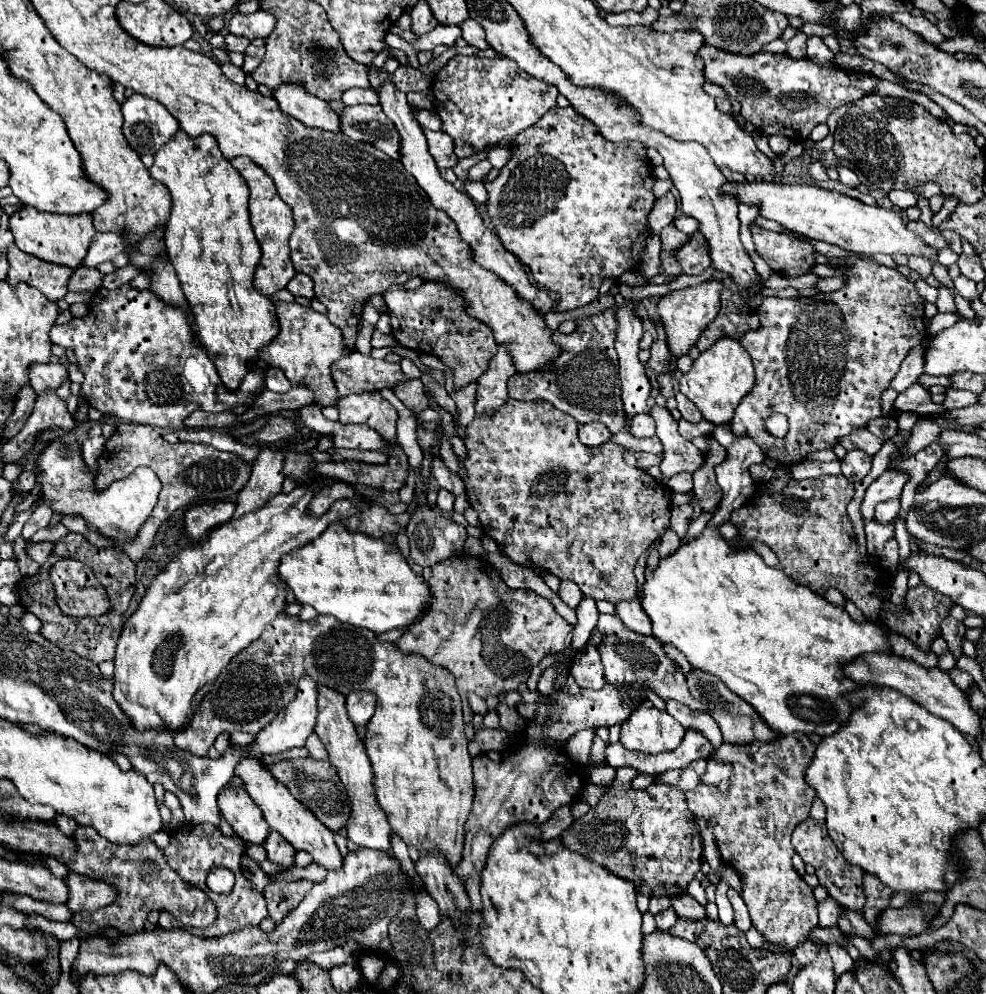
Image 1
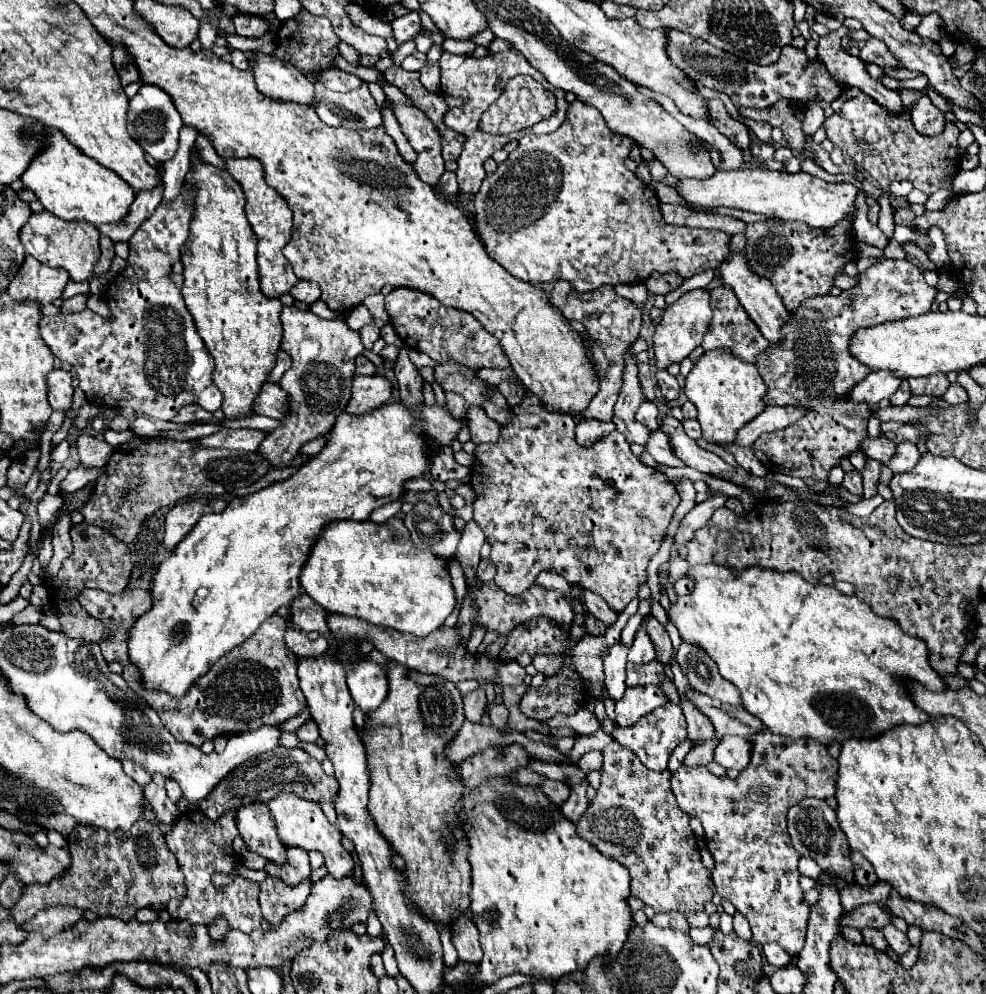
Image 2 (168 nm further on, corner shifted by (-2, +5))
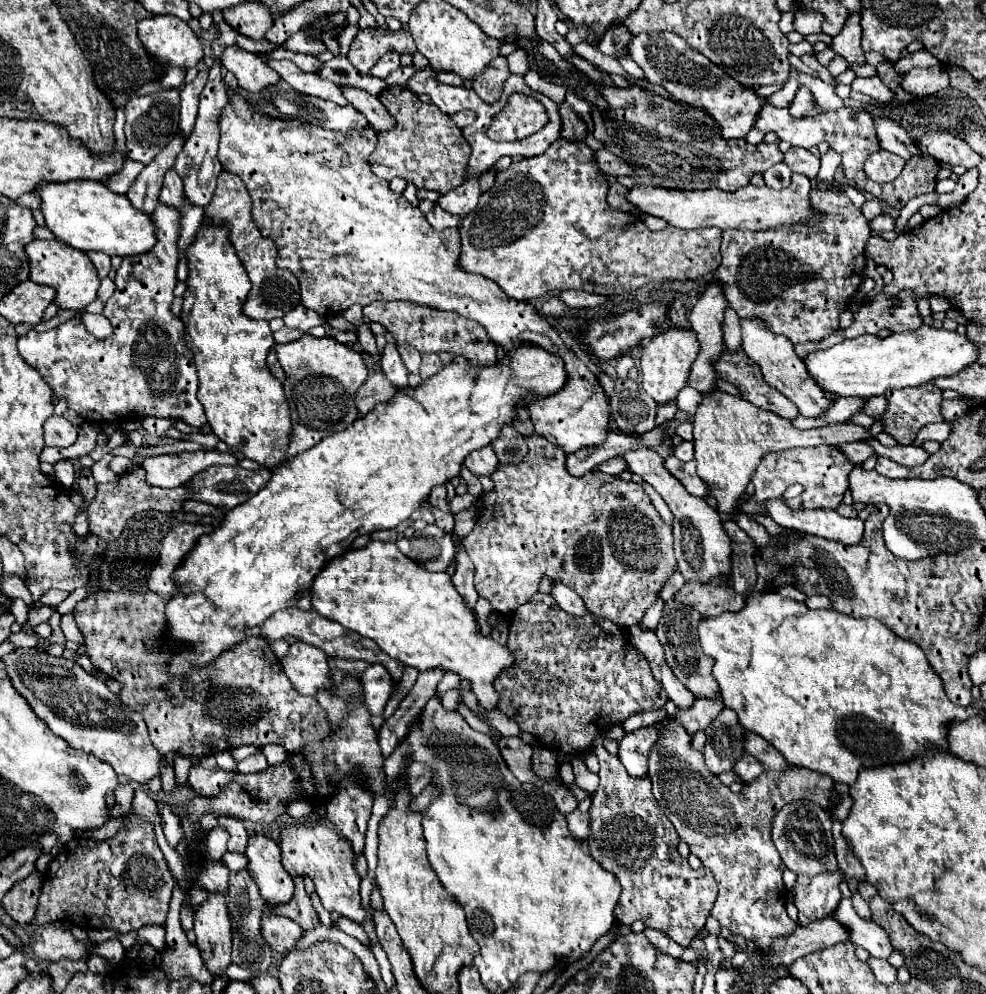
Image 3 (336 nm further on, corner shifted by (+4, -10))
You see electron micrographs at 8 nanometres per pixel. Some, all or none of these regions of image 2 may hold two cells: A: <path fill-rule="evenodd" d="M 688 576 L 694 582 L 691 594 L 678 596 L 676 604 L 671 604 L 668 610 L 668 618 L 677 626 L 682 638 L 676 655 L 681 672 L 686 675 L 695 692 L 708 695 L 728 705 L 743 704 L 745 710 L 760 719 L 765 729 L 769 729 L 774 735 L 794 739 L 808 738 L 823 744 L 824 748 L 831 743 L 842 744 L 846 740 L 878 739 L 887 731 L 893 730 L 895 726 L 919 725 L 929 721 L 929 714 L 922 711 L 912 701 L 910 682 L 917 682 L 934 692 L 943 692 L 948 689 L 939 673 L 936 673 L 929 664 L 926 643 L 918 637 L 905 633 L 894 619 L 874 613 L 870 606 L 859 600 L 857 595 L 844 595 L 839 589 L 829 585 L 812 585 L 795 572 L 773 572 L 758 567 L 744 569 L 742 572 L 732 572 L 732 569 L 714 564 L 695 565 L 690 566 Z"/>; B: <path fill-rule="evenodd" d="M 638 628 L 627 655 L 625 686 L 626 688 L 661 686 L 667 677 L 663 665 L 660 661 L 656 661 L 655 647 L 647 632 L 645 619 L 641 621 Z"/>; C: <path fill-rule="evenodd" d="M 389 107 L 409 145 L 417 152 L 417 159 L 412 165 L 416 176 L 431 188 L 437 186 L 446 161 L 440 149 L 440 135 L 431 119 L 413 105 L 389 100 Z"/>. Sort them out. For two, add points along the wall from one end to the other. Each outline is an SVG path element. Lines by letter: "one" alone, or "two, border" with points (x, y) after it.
A: two, border (682, 640), (693, 641), (700, 646), (716, 664), (718, 672), (738, 691), (742, 703)
B: two, border (655, 660), (650, 660), (640, 665), (630, 661), (627, 662)
C: one

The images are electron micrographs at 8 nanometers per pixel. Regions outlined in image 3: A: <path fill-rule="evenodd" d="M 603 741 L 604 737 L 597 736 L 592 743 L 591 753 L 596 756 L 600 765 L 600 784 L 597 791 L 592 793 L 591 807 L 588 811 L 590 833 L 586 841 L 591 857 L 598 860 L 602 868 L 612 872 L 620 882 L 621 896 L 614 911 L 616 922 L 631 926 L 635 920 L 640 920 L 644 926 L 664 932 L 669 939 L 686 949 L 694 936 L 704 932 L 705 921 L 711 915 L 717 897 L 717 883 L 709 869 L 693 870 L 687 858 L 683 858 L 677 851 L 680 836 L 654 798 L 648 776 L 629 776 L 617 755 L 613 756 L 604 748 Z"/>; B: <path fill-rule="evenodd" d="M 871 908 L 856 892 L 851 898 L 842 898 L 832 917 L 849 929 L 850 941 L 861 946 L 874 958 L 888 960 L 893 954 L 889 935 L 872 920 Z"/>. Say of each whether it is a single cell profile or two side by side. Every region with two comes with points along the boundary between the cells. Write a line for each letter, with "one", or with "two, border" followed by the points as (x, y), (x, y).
A: one
B: two, border (850, 898), (854, 911), (865, 920), (872, 921)

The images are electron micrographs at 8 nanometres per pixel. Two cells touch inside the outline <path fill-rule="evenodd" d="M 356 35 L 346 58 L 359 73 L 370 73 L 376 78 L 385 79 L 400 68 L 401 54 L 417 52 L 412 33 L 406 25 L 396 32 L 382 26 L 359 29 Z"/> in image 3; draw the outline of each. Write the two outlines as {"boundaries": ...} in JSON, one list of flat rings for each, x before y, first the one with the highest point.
{"boundaries":[[[406,25,396,32,382,26,359,29,356,35,346,58,359,73,370,73,371,68,387,52,397,51,410,55,417,52,412,33,409,33]],[[387,52,384,56,381,56,377,64,371,68,370,75,376,76,376,78,385,79,389,73,400,68,399,58,401,58,400,52]]]}

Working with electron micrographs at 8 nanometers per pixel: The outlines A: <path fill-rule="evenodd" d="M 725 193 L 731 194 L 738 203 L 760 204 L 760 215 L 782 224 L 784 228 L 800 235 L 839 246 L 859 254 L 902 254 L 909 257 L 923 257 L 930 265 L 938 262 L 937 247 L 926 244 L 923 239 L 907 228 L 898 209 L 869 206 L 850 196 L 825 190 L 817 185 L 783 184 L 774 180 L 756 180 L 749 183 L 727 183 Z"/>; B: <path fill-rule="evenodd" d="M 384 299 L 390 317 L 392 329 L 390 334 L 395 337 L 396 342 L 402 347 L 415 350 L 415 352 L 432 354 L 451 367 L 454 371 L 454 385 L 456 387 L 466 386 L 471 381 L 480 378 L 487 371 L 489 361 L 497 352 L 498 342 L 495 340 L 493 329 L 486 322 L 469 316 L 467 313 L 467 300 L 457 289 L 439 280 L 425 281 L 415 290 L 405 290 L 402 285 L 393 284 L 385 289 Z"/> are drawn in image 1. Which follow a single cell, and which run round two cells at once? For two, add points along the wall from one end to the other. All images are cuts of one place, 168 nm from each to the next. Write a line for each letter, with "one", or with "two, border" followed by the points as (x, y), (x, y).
A: one
B: one

